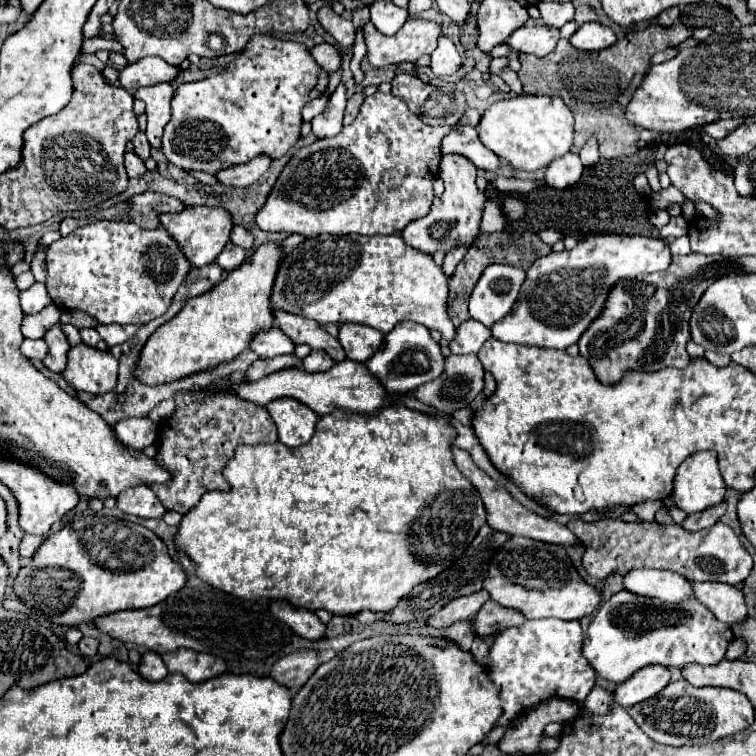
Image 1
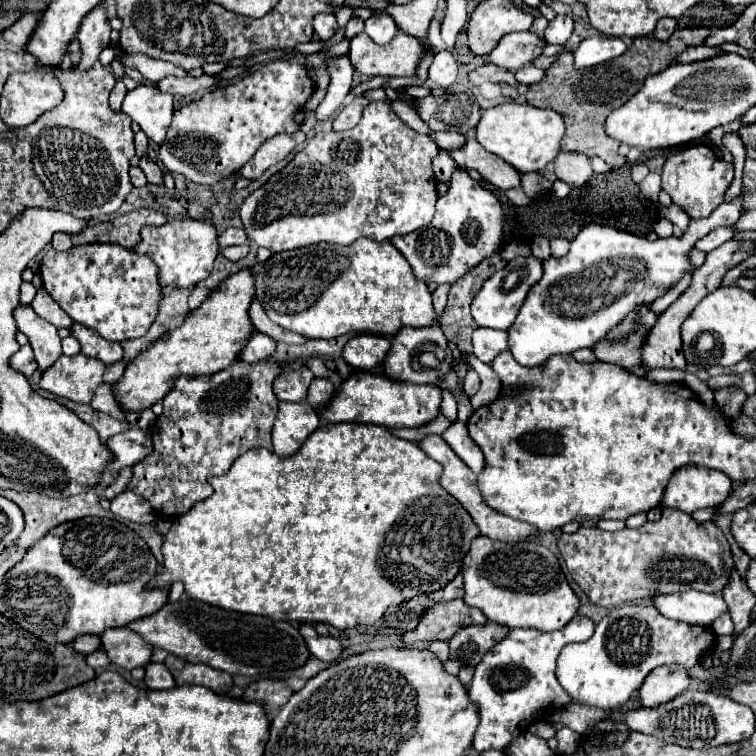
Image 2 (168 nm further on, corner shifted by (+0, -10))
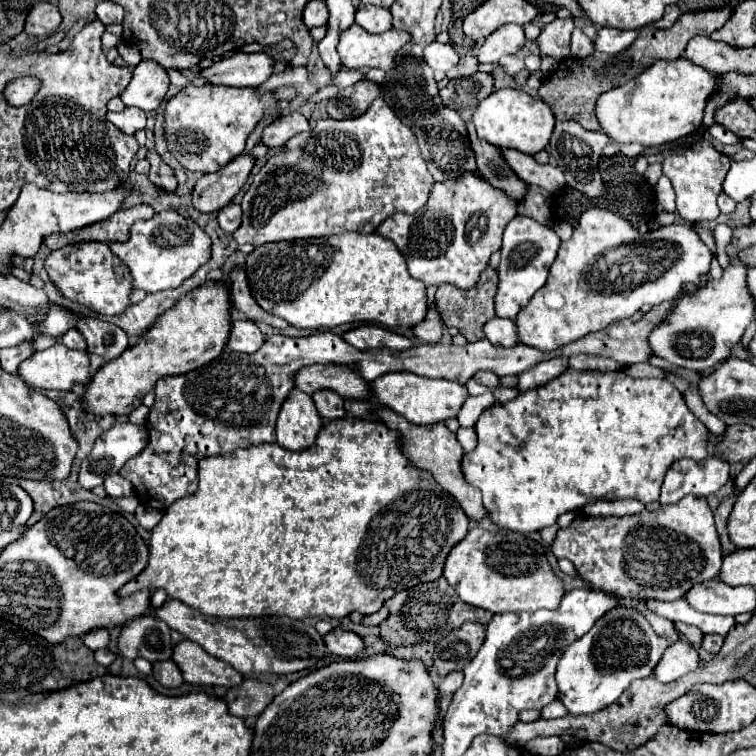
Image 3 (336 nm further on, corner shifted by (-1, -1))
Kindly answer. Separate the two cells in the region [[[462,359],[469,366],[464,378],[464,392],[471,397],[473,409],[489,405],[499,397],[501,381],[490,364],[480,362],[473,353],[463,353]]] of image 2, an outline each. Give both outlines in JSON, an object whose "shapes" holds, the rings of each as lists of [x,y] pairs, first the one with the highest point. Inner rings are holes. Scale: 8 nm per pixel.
{"shapes":[[[[463,353],[462,356],[466,364],[477,372],[480,379],[479,391],[470,399],[471,406],[473,409],[477,409],[480,406],[491,404],[499,397],[501,390],[501,381],[499,381],[497,373],[491,369],[490,364],[480,362],[473,353]]],[[[469,367],[464,380],[464,392],[468,396],[473,397],[473,395],[476,394],[476,392],[479,391],[480,388],[479,375],[477,374],[477,372],[475,372],[475,370]]]]}

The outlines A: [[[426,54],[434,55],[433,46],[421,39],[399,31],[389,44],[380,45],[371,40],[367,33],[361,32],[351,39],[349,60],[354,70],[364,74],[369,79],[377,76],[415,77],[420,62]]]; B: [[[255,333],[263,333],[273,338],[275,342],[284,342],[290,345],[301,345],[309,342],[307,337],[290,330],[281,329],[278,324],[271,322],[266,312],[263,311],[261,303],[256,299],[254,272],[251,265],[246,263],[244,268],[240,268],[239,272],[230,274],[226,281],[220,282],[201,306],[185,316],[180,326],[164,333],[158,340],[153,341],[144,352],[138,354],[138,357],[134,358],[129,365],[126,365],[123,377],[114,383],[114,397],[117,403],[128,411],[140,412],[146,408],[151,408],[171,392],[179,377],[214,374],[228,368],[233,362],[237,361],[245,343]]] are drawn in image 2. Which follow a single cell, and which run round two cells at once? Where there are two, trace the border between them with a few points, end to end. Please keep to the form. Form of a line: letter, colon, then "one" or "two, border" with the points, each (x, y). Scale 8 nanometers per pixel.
A: one
B: two, border (255, 299), (251, 301), (248, 315), (258, 332)

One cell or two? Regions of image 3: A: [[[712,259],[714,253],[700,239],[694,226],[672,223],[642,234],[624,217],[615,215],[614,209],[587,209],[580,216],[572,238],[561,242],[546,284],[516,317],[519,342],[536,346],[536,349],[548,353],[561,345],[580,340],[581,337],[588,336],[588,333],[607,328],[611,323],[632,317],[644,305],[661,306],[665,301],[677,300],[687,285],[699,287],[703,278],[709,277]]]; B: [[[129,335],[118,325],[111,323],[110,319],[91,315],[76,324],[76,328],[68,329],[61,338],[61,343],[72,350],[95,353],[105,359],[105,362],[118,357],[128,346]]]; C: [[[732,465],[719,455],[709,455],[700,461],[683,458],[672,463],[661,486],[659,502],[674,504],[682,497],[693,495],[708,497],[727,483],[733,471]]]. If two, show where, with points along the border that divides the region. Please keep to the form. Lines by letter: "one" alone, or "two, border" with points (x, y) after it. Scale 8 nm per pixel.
A: one
B: two, border (74, 328), (84, 337), (87, 350)
C: one

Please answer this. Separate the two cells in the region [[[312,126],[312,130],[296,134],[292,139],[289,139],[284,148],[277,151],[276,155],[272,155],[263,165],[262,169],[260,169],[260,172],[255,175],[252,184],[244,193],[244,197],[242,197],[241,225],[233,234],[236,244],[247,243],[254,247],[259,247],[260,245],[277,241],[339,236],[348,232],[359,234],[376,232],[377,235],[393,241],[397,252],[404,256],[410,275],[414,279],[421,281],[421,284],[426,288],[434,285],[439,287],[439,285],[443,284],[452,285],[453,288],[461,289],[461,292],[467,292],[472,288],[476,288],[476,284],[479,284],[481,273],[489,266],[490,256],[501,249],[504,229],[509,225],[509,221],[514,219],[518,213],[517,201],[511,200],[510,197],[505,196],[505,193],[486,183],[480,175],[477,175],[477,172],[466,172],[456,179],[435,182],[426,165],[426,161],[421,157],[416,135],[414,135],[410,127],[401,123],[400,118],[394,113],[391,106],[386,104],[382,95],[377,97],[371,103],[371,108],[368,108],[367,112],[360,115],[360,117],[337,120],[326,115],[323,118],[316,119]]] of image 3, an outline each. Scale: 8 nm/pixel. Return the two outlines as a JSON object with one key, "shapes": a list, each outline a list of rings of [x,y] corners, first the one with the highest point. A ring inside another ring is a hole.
{"shapes":[[[[382,95],[360,117],[337,120],[326,115],[316,119],[312,126],[312,130],[289,139],[255,175],[242,197],[241,225],[233,234],[236,244],[259,247],[277,241],[339,236],[348,232],[371,234],[385,217],[397,212],[417,213],[428,202],[435,180],[421,157],[417,137],[410,127],[401,123]]],[[[466,172],[456,179],[435,182],[428,202],[422,209],[417,213],[397,212],[385,217],[384,221],[376,226],[375,232],[393,241],[397,252],[404,256],[410,275],[421,281],[426,288],[449,284],[453,288],[461,289],[461,292],[467,292],[479,284],[481,273],[489,266],[490,256],[501,249],[504,229],[517,213],[517,201],[511,200],[505,193],[486,183],[477,172]]]]}

